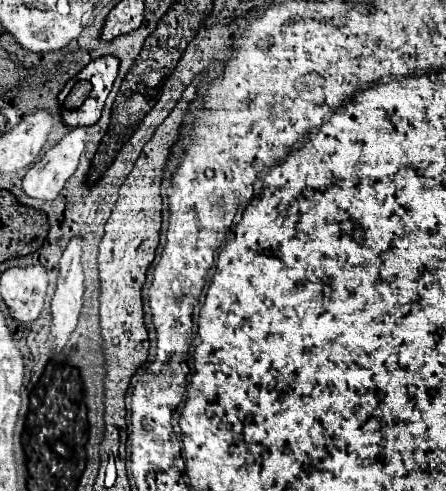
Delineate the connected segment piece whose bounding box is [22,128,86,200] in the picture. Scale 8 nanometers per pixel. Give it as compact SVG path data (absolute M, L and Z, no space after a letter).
M72 128L56 146L52 146L24 176L22 190L30 198L54 200L66 180L76 172L84 150L84 128Z

